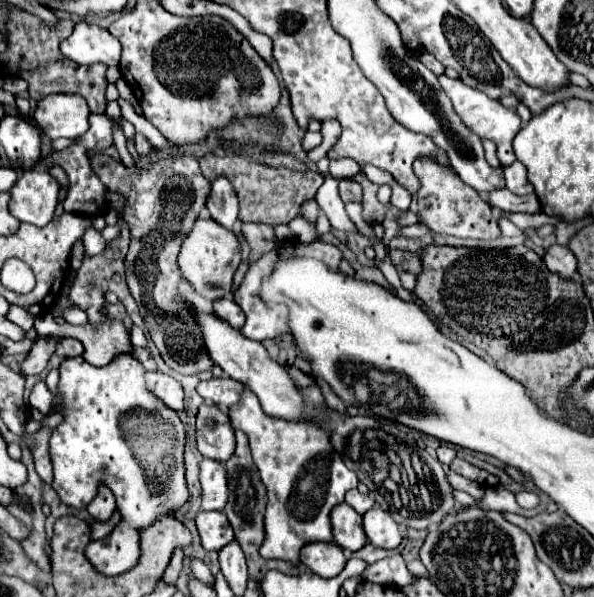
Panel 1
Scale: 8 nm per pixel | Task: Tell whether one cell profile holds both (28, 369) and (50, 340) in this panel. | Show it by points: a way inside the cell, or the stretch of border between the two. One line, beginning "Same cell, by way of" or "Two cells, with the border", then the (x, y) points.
Same cell, by way of (40, 353)

